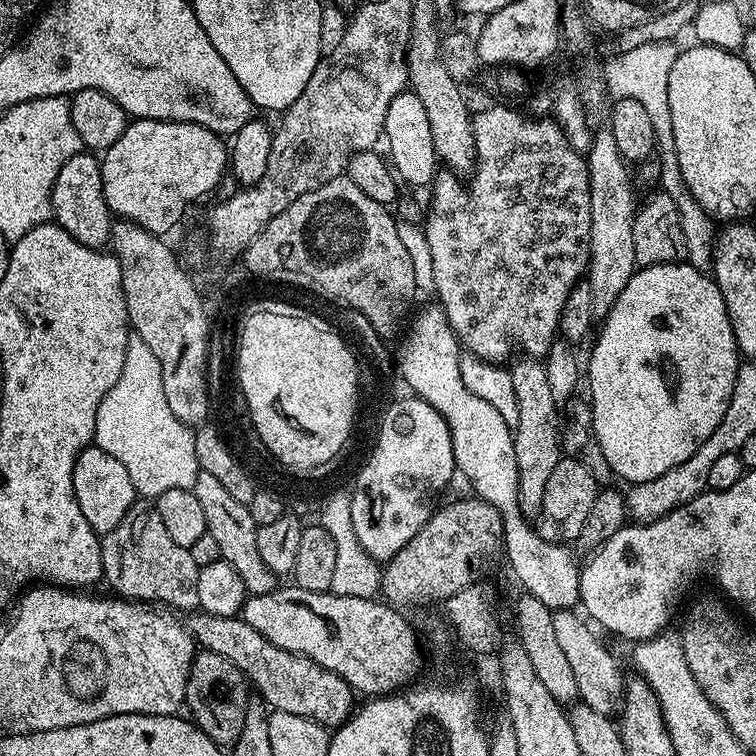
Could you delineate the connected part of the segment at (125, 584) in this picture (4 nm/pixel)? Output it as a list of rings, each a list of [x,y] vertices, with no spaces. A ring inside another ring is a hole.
[[[137,502],[132,509],[114,526],[114,530],[103,533],[100,542],[103,579],[113,588],[113,593],[133,602],[147,602],[152,606],[169,604],[181,608],[184,614],[199,609],[198,574],[200,567],[190,558],[187,548],[178,546],[170,538],[155,503]]]

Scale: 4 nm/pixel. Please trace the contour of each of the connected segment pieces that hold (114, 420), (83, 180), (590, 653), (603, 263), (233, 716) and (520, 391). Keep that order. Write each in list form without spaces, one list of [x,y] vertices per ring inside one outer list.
[[[135,334],[129,335],[126,362],[122,362],[122,374],[118,374],[118,382],[111,384],[106,398],[100,400],[94,444],[126,466],[130,482],[134,482],[137,493],[144,498],[161,496],[166,494],[166,490],[192,489],[201,472],[198,454],[194,454],[193,429],[176,418],[174,410],[170,410],[166,402],[166,390],[162,390],[162,366],[158,366],[158,358],[154,358],[150,346],[146,346],[146,342],[142,342],[142,338]]]
[[[81,150],[78,154],[74,154],[74,158],[64,163],[58,178],[54,178],[52,216],[55,223],[59,224],[62,230],[66,230],[70,238],[78,238],[82,246],[101,250],[109,247],[114,217],[102,190],[100,160],[91,151]]]
[[[553,611],[552,618],[554,638],[559,643],[578,682],[579,699],[586,706],[590,706],[590,710],[598,710],[598,714],[612,716],[622,703],[626,678],[620,674],[620,666],[612,657],[611,650],[602,641],[596,640],[595,634],[588,629],[589,621],[579,611]]]
[[[601,130],[593,138],[586,159],[590,174],[590,254],[586,282],[590,286],[594,316],[603,318],[618,300],[618,294],[626,290],[626,282],[630,282],[638,267],[634,258],[634,218],[638,199],[632,194],[629,165],[620,156],[618,146],[614,146],[611,132]]]
[[[197,651],[190,666],[184,703],[187,711],[192,711],[192,723],[197,724],[214,743],[221,746],[235,744],[246,722],[249,695],[248,677],[242,670],[238,670],[238,666],[234,666],[234,662],[230,662],[230,658],[222,658],[222,654],[213,652]]]
[[[520,358],[516,365],[511,365],[512,381],[514,382],[514,398],[518,398],[518,426],[514,430],[514,451],[517,455],[518,466],[518,496],[521,512],[527,518],[539,516],[542,510],[542,494],[546,494],[546,481],[554,471],[554,466],[562,458],[561,409],[554,402],[554,394],[550,390],[550,378],[546,378],[543,363],[536,358]]]

